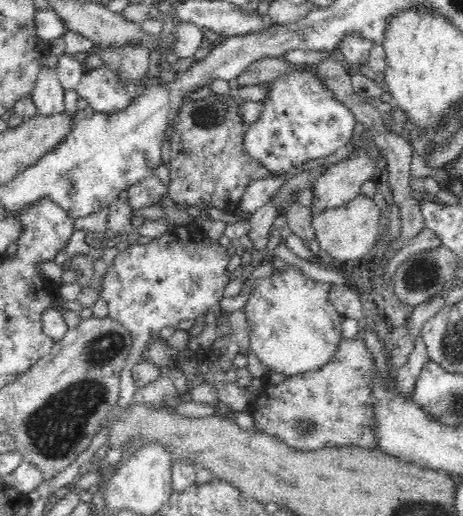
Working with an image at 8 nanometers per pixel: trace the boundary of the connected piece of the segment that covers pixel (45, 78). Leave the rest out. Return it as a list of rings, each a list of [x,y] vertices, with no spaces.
[[[43,66],[35,89],[30,93],[39,114],[49,116],[63,113],[65,88],[61,85],[56,70]]]

